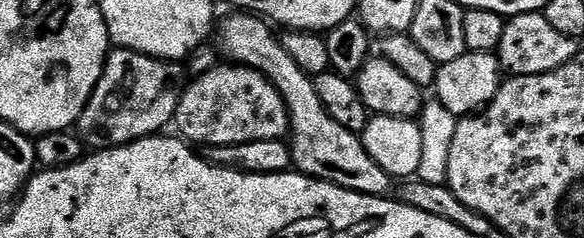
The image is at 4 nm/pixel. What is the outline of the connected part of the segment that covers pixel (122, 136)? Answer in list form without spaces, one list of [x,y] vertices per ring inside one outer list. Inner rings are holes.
[[[114,50],[105,61],[105,68],[83,109],[81,118],[75,124],[76,134],[82,144],[89,149],[118,147],[124,143],[134,143],[137,139],[146,139],[166,130],[174,122],[181,92],[187,86],[187,71],[180,62],[152,59],[149,55],[140,55],[134,51]]]

